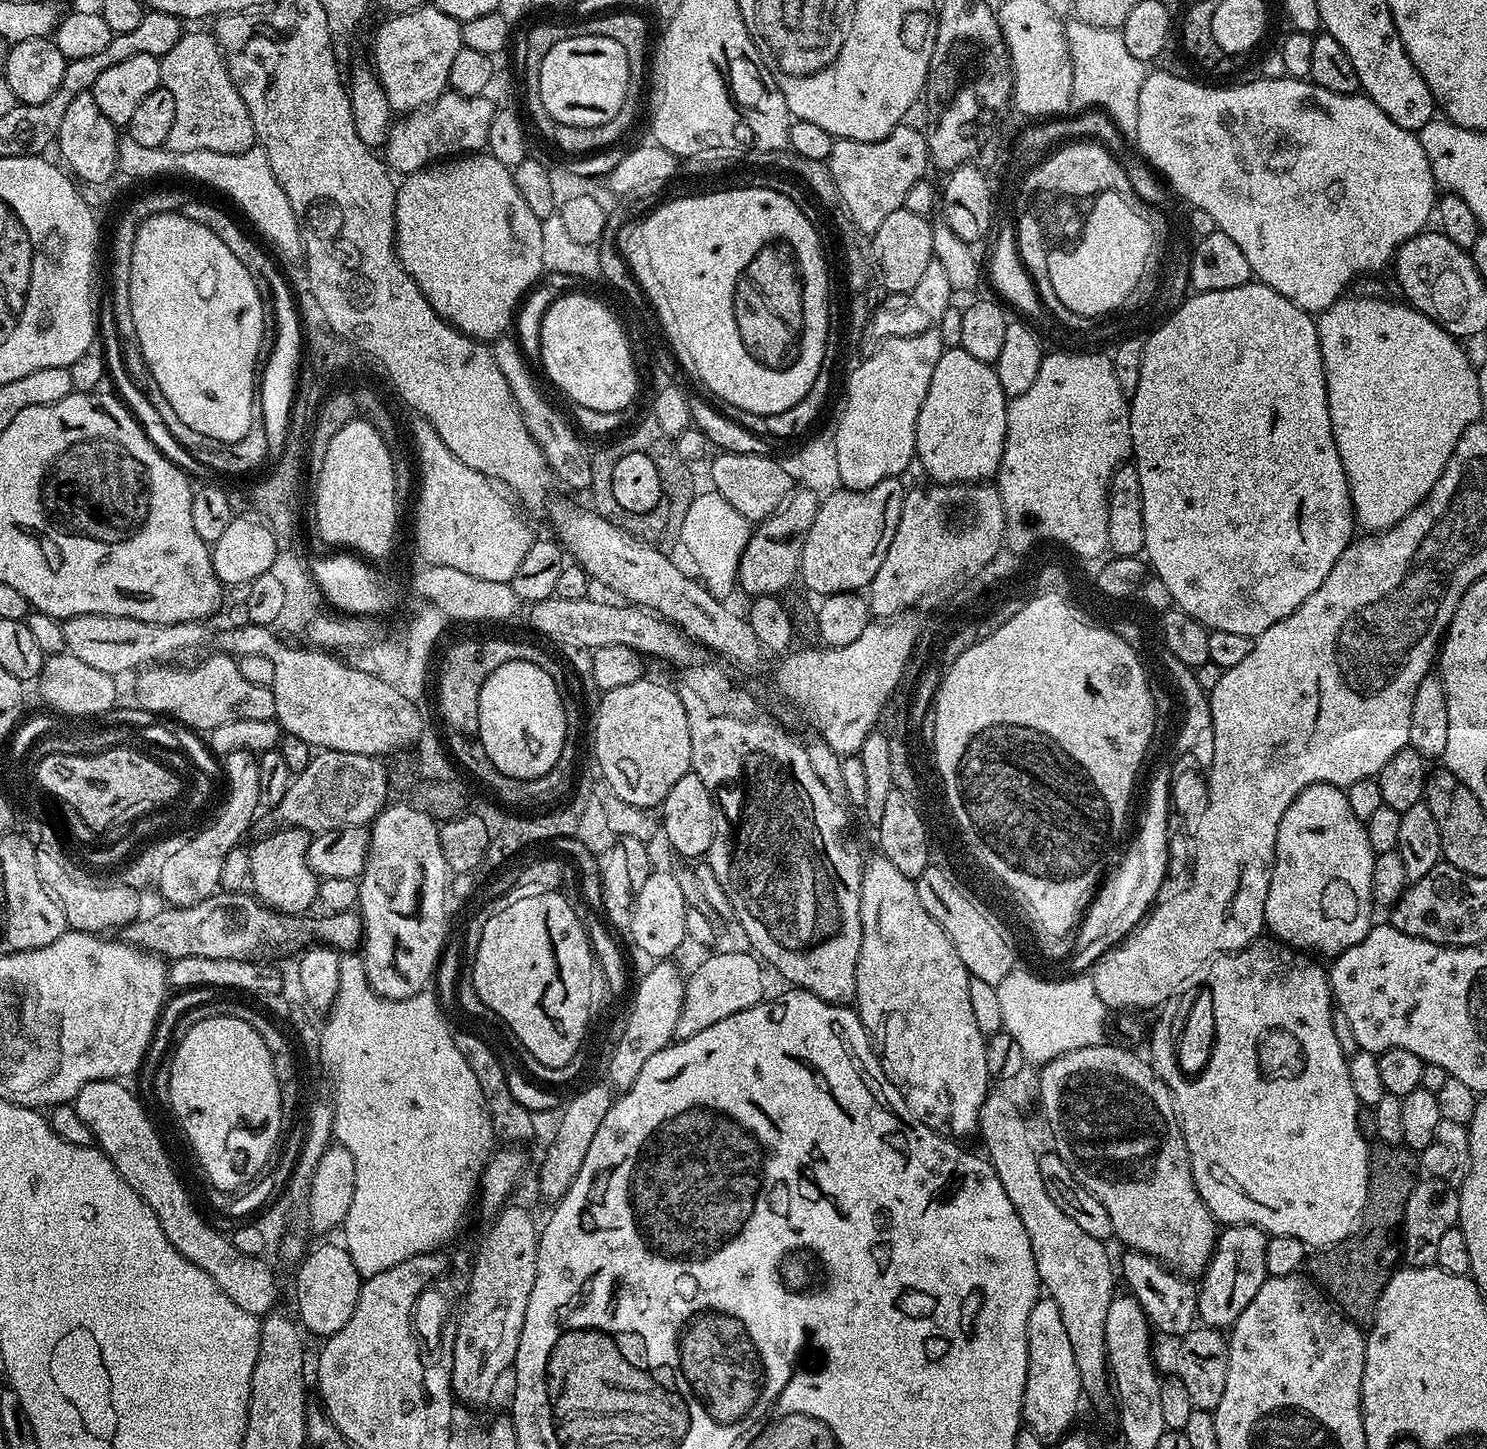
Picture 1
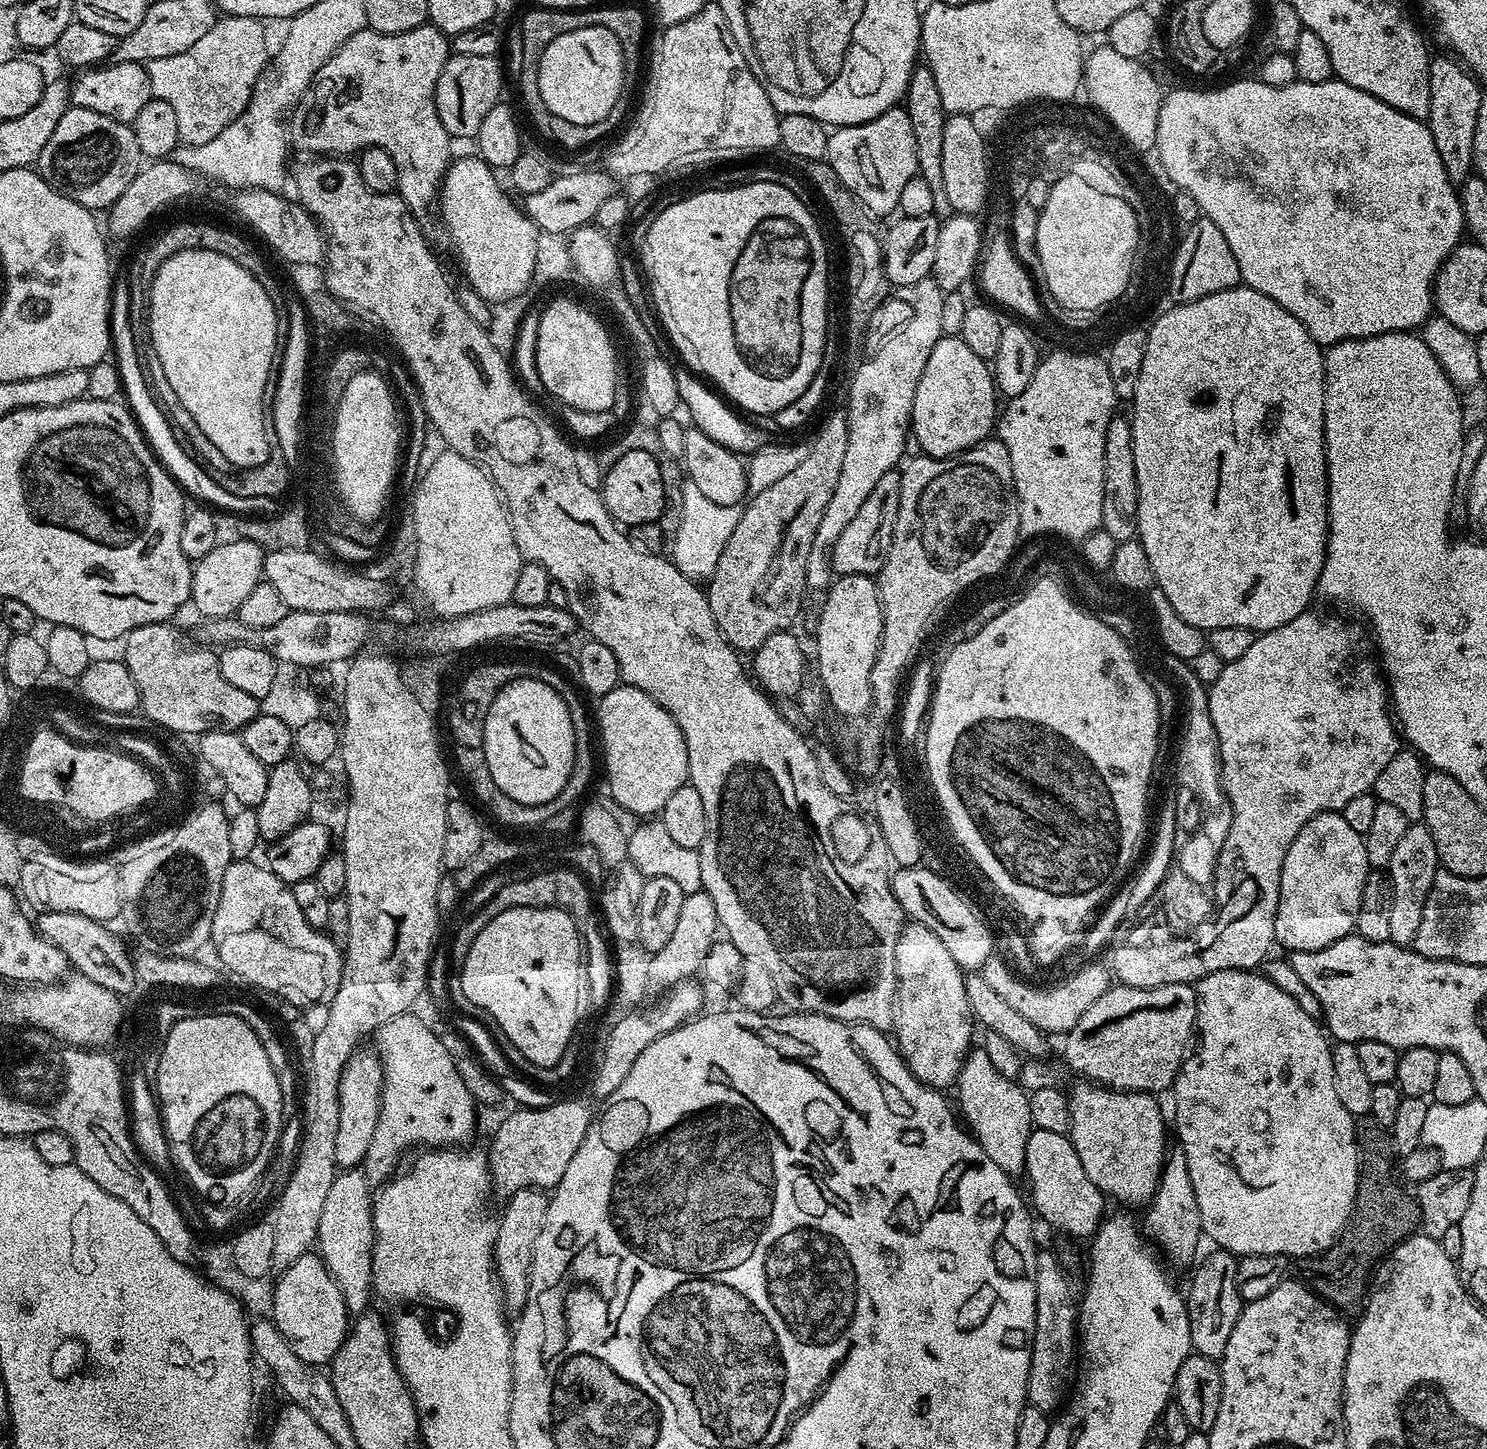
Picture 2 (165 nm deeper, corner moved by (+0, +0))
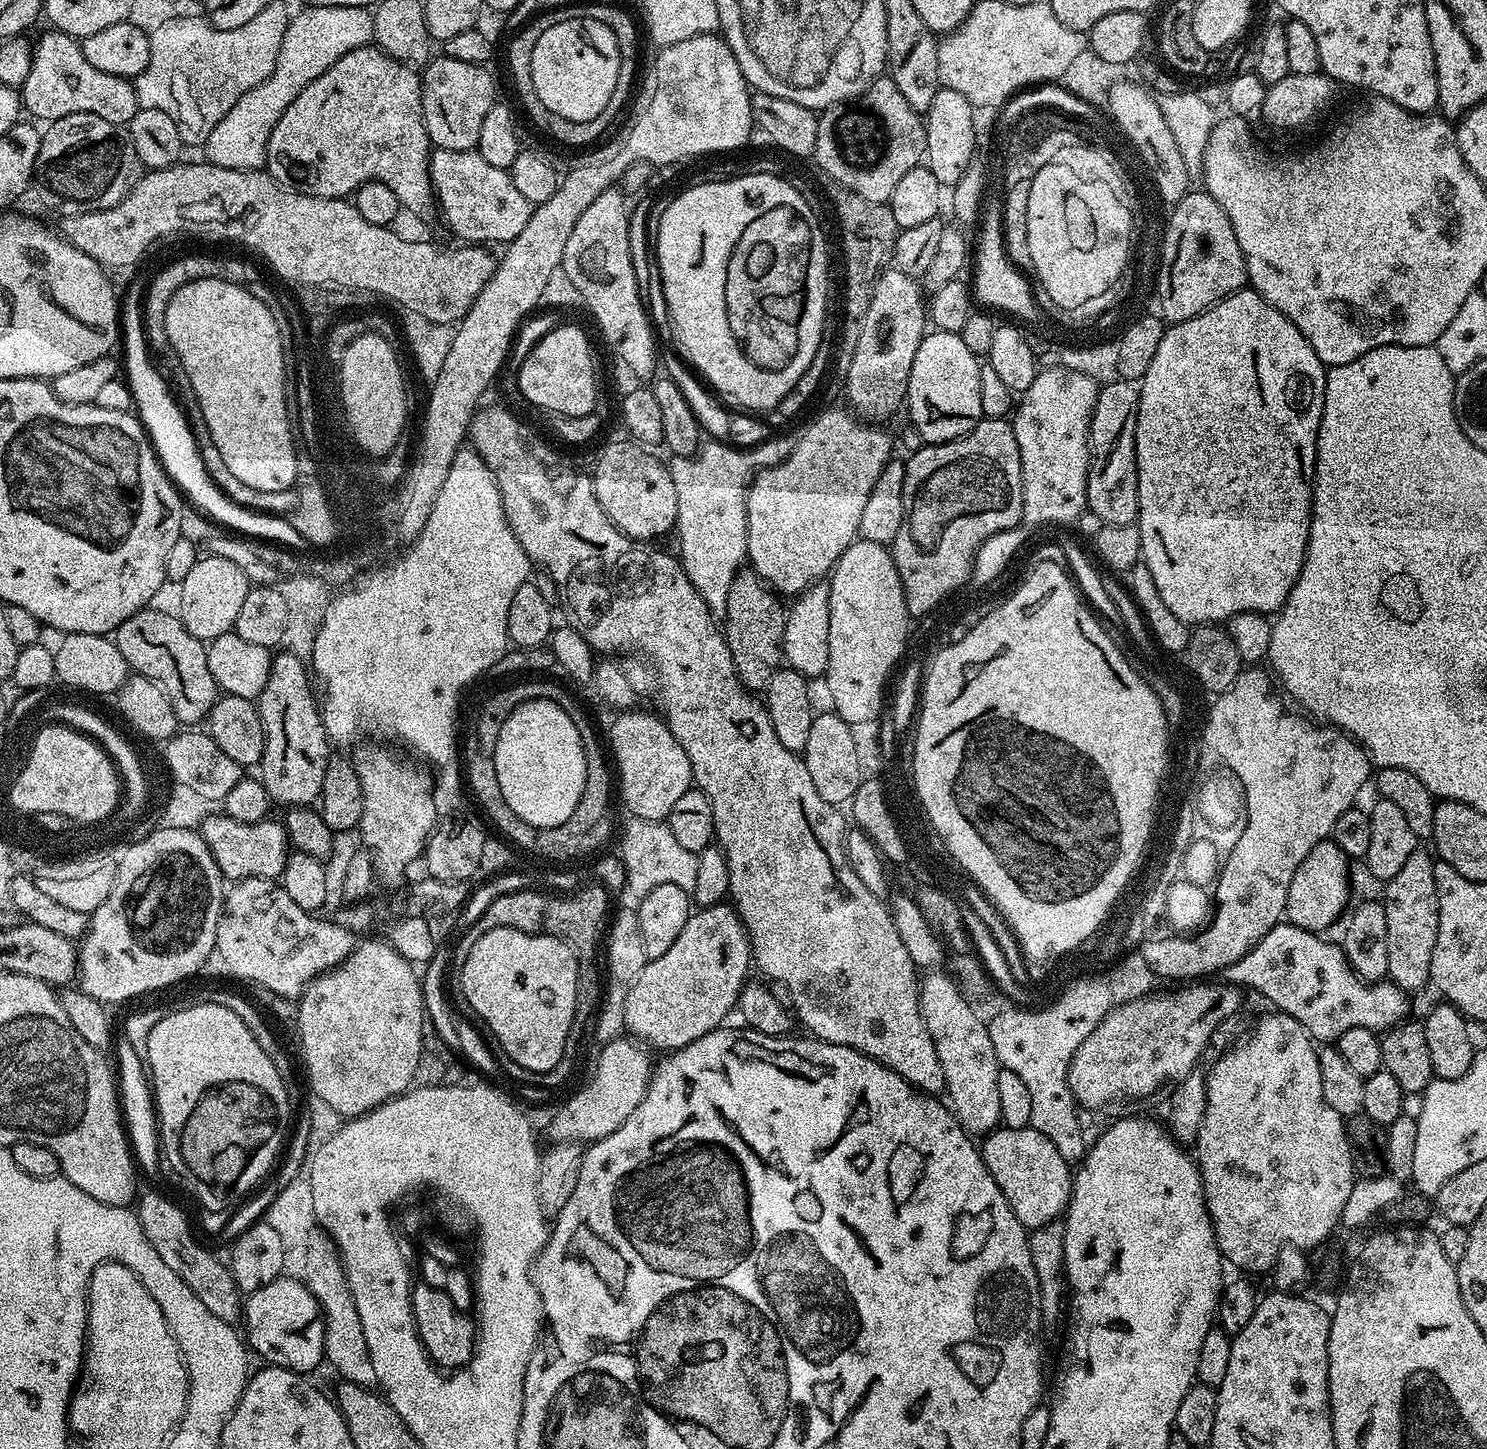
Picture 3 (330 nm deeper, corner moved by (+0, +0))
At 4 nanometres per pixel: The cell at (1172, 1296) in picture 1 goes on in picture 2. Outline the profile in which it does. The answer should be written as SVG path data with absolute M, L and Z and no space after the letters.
M1183 1150L1167 1153L1164 1170L1160 1173L1160 1185L1146 1211L1148 1213L1142 1219L1143 1231L1149 1237L1152 1235L1172 1255L1174 1263L1191 1265L1197 1259L1196 1247L1202 1241L1202 1218L1198 1214L1198 1198L1194 1194L1194 1182L1190 1182L1190 1166L1186 1166Z

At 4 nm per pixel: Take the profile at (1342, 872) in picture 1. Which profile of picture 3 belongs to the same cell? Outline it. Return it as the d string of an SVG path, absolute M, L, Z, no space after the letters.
M1329 838L1314 846L1314 850L1302 858L1302 866L1294 870L1294 882L1290 882L1290 894L1284 907L1287 923L1320 934L1325 931L1323 928L1330 927L1340 915L1341 919L1349 907L1348 867L1348 856L1336 845L1335 840Z

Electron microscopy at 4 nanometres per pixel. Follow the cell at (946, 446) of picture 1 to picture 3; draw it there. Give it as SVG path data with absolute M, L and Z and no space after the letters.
M932 330L925 335L914 354L906 401L906 412L912 415L912 424L920 431L921 441L945 444L974 430L976 423L985 419L980 366L981 361L962 342L960 333Z

